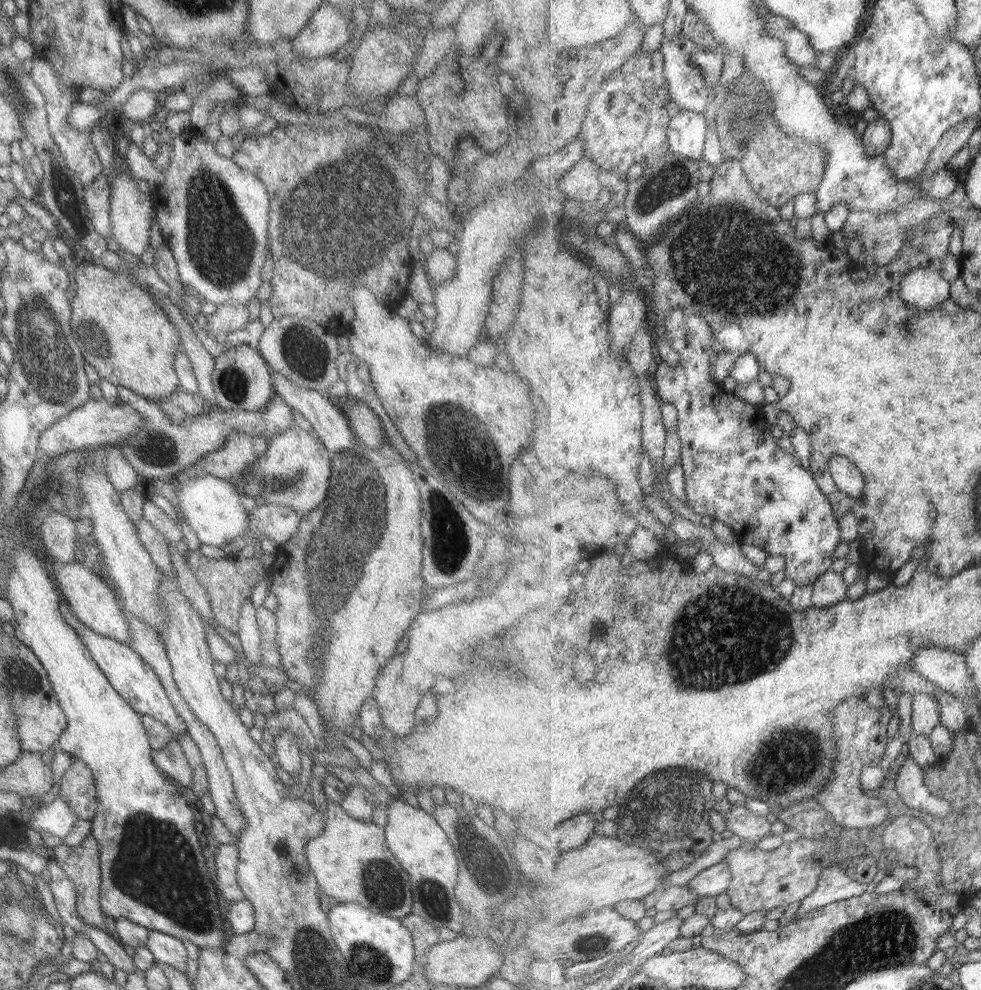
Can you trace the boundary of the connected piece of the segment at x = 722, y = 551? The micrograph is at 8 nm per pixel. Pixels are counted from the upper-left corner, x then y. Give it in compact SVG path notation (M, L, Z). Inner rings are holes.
M715 538L715 546L703 548L701 543L697 543L698 550L705 550L711 554L714 565L722 571L739 570L741 574L750 576L753 580L761 582L771 582L771 572L765 567L758 567L751 559L749 559L742 551L739 540L736 539L732 544L719 542Z

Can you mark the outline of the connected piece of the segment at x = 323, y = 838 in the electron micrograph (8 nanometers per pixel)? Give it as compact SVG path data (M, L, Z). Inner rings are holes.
M326 800L326 810L323 828L313 838L310 838L304 846L304 859L314 876L318 892L326 898L335 898L337 902L357 902L363 908L381 913L381 910L391 918L401 918L412 910L411 890L407 882L407 874L401 870L397 859L385 848L383 840L384 830L373 822L361 822L351 818L339 805Z

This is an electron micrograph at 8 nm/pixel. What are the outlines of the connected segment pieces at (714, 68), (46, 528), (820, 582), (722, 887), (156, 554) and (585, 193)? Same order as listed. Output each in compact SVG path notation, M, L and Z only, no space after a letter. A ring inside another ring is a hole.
M684 32L665 38L659 52L665 58L666 77L670 82L672 100L680 111L702 114L709 106L713 90L720 87L719 78L723 74L723 55L712 53L691 40Z
M50 512L40 526L41 544L47 558L54 562L71 562L74 559L75 522L60 512Z
M829 569L813 583L813 606L831 607L848 600L847 584L843 582L841 573Z
M723 861L697 874L687 888L696 892L701 900L710 900L729 889L731 876L730 864Z
M141 519L133 522L136 528L141 546L147 551L151 562L157 567L157 570L162 572L164 576L175 579L171 559L168 555L168 543L164 538L145 520Z
M589 158L581 159L574 167L565 172L565 180L561 184L561 188L569 194L579 194L583 200L591 200L595 202L597 198L597 184L599 184L599 174L597 170L601 168L592 162Z

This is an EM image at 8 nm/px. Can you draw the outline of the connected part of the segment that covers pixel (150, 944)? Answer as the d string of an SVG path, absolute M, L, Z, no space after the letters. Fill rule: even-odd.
M149 930L144 947L151 952L154 962L185 973L187 955L183 943L167 933Z

